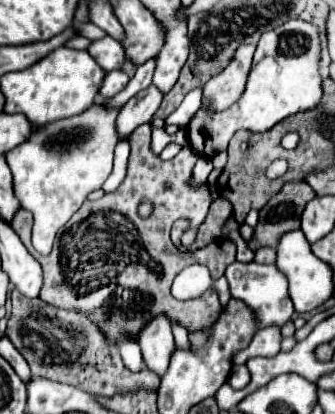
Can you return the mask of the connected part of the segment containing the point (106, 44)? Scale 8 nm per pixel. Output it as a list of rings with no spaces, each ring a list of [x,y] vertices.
[[[103,37],[99,41],[93,41],[87,51],[103,67],[103,71],[117,71],[127,61],[123,45],[111,37]]]

